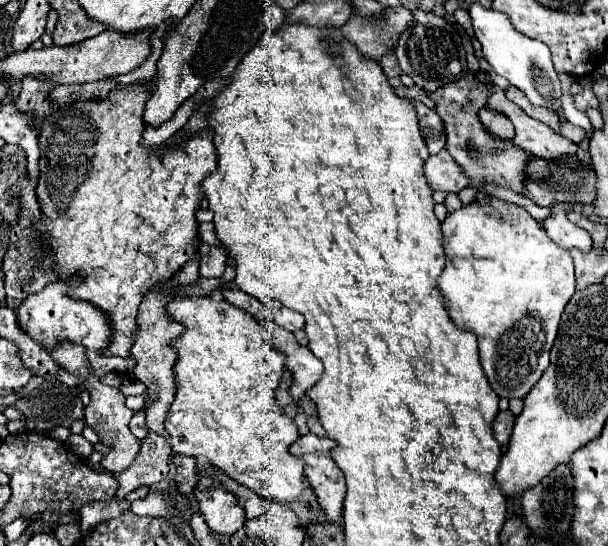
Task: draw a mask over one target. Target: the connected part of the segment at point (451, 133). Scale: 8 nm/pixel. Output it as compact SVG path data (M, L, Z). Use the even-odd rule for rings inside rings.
M484 73L484 81L480 81L478 75L462 77L460 81L454 81L436 91L430 91L428 97L436 103L436 113L444 121L446 149L450 151L454 161L464 169L464 173L468 173L474 187L478 187L482 183L496 183L496 185L522 193L524 163L532 155L524 153L522 149L516 149L510 141L500 141L486 133L484 125L478 119L478 109L482 109L486 105L488 89L492 89L492 81Z

